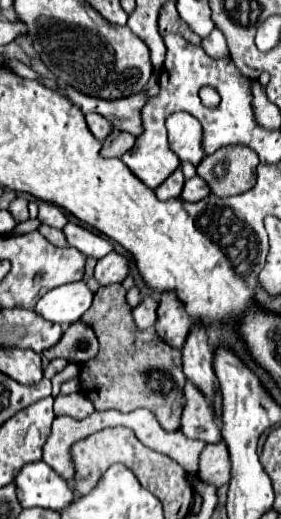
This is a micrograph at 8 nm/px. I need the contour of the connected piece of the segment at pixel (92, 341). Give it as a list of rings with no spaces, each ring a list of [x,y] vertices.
[[[75,322],[65,330],[63,338],[51,350],[45,350],[43,354],[49,360],[67,358],[73,364],[83,364],[95,358],[97,352],[99,352],[99,344],[97,344],[97,336],[91,330],[91,326],[83,322]]]

